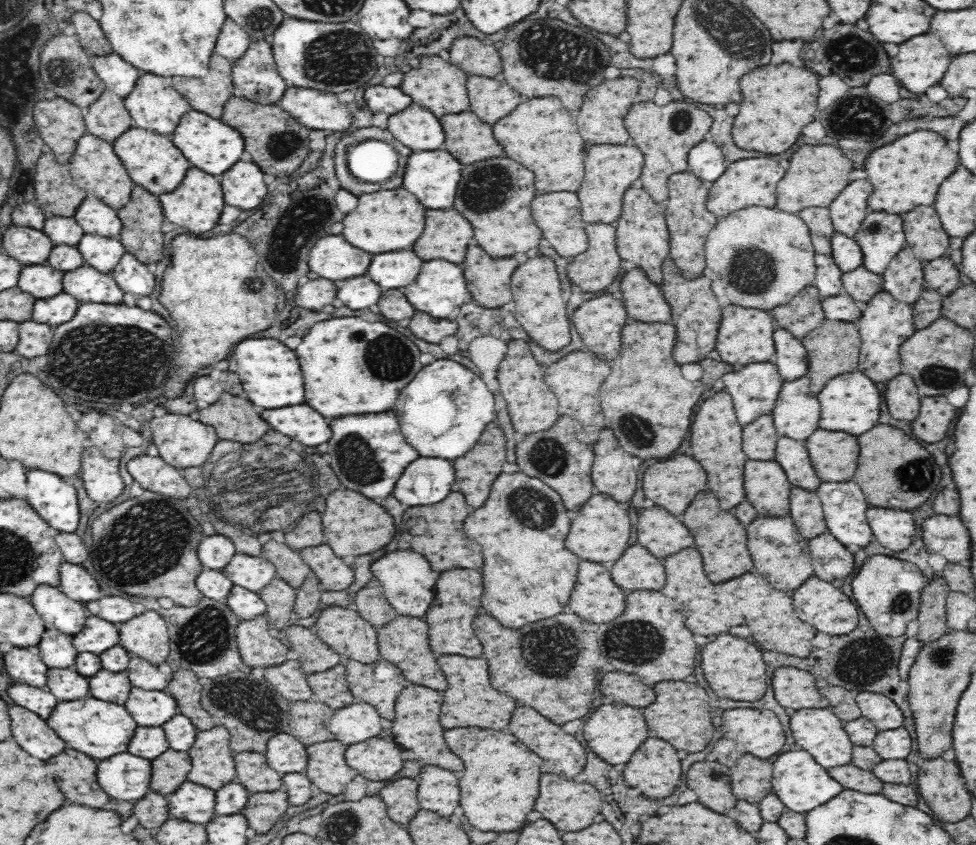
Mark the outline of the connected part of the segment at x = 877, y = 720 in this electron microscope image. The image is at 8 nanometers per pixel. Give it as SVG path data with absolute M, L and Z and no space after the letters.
M864 691L857 693L855 699L862 716L870 720L879 731L903 726L903 711L888 695Z

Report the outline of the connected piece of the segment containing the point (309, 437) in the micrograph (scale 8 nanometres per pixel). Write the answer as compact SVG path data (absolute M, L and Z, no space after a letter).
M306 404L286 406L282 410L264 410L262 418L270 422L274 430L306 446L318 446L332 438L330 422Z

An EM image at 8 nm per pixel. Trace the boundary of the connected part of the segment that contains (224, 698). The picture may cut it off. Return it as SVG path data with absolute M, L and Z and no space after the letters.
M253 668L250 673L236 671L214 678L202 678L202 694L201 703L202 707L206 709L215 718L213 721L216 724L224 724L230 734L232 734L232 750L235 753L239 752L266 752L266 744L274 734L286 732L288 730L288 710L292 706L292 701L284 698L275 688L271 685L264 676L265 668Z

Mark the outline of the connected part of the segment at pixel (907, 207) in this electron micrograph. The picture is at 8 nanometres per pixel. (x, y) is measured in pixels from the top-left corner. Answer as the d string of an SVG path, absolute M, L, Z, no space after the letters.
M916 130L912 134L906 134L896 142L874 150L866 160L868 180L874 184L870 208L884 210L888 214L902 214L914 210L920 204L932 206L940 184L948 176L952 176L958 166L958 154L948 148L948 142L940 134L928 130Z

